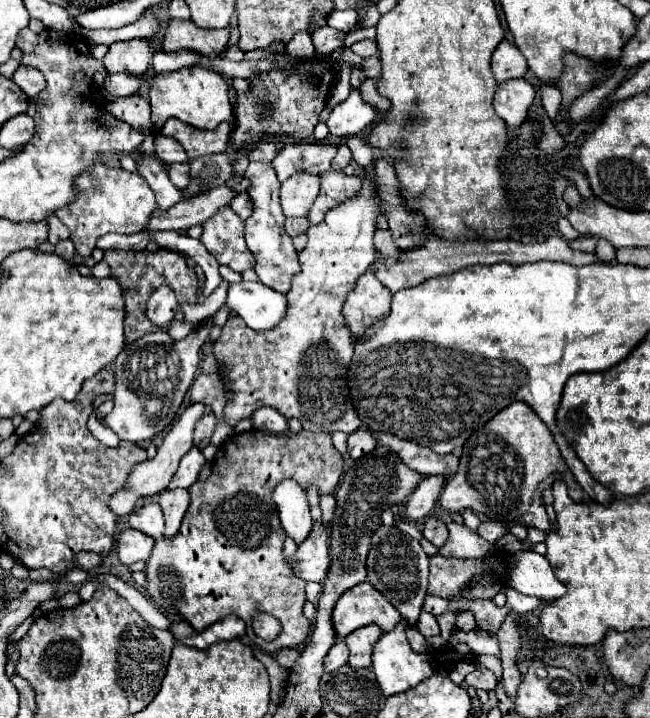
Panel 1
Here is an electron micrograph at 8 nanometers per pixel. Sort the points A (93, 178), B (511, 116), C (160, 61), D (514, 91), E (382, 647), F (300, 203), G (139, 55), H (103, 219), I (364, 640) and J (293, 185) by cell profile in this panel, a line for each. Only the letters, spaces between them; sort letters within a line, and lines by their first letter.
A H
B D
C
E
F J
G
I

